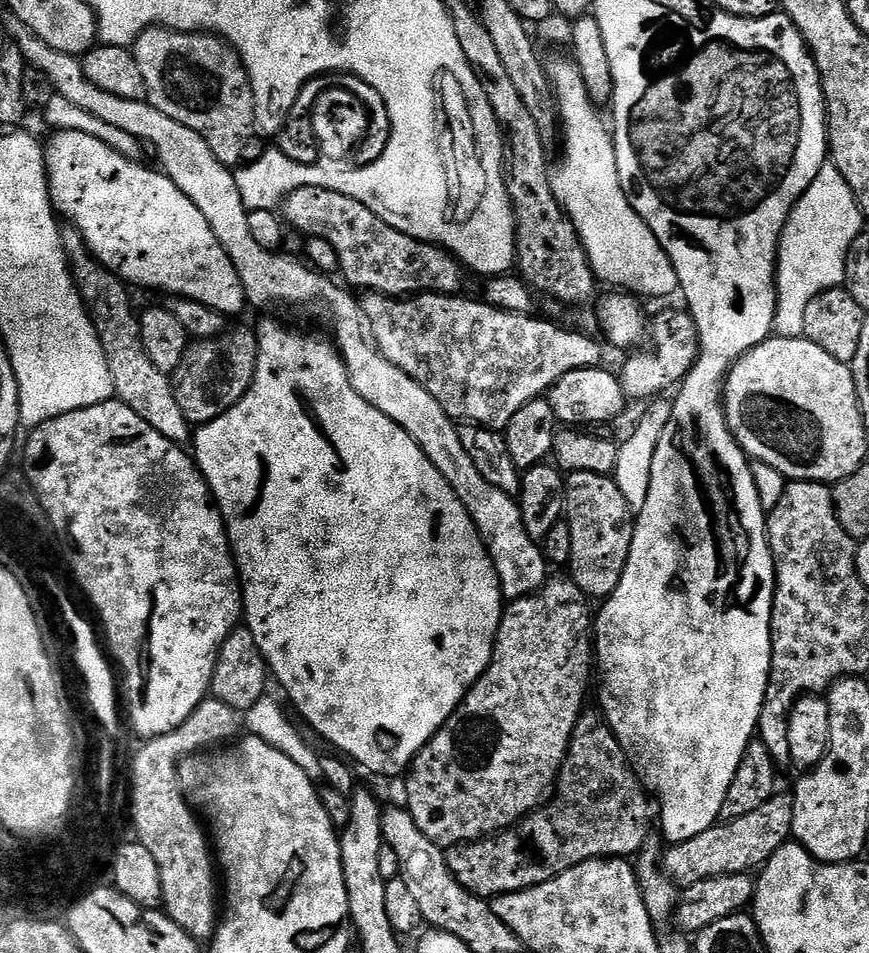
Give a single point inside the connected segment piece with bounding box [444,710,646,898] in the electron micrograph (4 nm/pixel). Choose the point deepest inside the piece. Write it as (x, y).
(598, 813)

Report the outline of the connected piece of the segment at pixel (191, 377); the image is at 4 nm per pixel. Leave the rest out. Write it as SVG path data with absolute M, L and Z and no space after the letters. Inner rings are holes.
M236 328L233 332L225 331L212 340L197 340L189 343L188 349L182 354L182 360L178 362L178 370L170 376L174 398L178 400L178 406L182 408L182 414L187 418L189 425L209 424L214 422L214 418L230 411L250 390L257 362L258 336L253 329L251 332L248 328Z

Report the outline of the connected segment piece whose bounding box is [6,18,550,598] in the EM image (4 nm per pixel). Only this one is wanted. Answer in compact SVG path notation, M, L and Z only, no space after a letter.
M9 19L6 31L19 48L25 61L31 67L42 70L46 78L50 78L53 93L60 96L68 104L73 104L80 112L101 120L108 128L117 128L128 136L140 140L141 145L152 144L156 148L155 159L160 160L159 167L164 175L170 177L174 186L202 210L202 218L210 222L210 230L214 230L214 238L226 250L230 262L234 262L234 270L238 270L238 278L244 287L244 298L249 305L256 308L268 308L275 300L281 300L292 308L305 308L314 315L324 315L332 327L331 339L334 341L340 357L348 371L350 382L354 390L370 406L382 410L386 418L390 418L434 462L434 466L450 482L454 494L466 506L474 526L484 540L486 550L494 562L494 570L500 579L500 593L505 598L519 598L531 596L533 592L544 587L549 579L550 565L544 558L541 545L526 534L526 526L522 522L520 505L502 490L490 486L482 474L478 474L478 466L470 462L470 454L462 446L460 429L457 421L438 406L438 401L430 395L430 390L422 390L410 374L398 370L377 350L372 343L366 325L363 321L364 312L360 308L360 300L352 297L353 293L347 287L335 284L335 279L325 273L316 271L307 263L296 261L292 254L277 254L262 250L254 238L250 238L248 225L249 209L242 202L242 194L238 190L236 172L229 165L218 162L214 158L214 150L206 146L202 134L194 134L190 126L182 126L182 122L174 122L174 118L166 118L162 110L158 110L147 99L127 100L118 95L112 95L90 82L86 78L83 63L70 54L62 54L46 42L34 35L25 24L19 20Z

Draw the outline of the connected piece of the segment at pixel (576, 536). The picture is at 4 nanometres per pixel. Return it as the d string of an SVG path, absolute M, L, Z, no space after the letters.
M569 472L564 482L564 516L570 526L570 579L585 596L603 602L618 586L622 570L626 570L634 527L634 510L626 498L622 498L622 490L618 490L611 475Z

